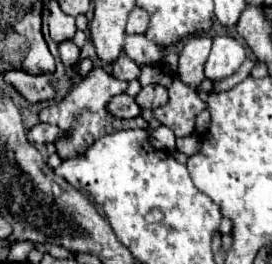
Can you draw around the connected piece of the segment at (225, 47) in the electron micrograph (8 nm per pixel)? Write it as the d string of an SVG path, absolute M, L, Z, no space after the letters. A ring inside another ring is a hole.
M228 35L214 37L210 57L206 61L204 73L212 81L222 81L224 77L234 75L246 59L246 49L242 41L236 41Z

